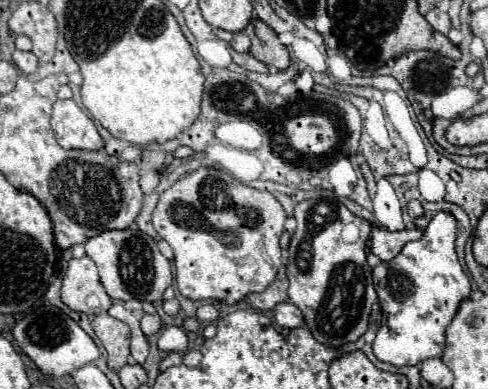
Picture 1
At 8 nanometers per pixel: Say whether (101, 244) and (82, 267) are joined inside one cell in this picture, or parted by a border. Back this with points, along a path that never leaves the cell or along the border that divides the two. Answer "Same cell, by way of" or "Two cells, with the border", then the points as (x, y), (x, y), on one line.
Two cells, with the border (86, 255), (97, 265), (101, 282), (110, 296)

